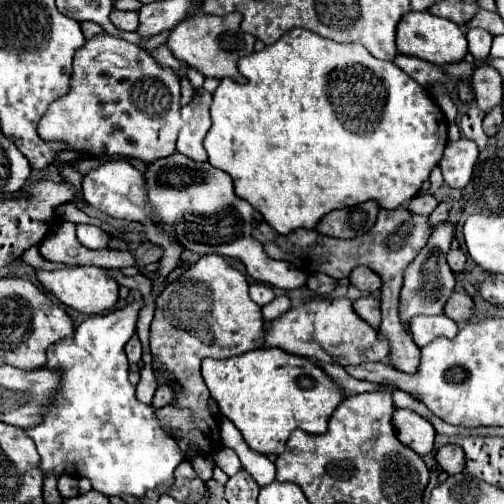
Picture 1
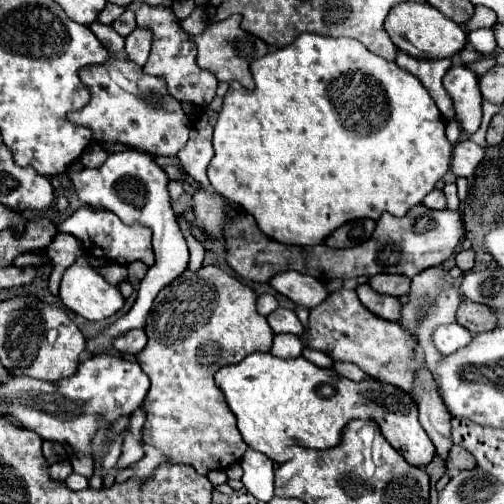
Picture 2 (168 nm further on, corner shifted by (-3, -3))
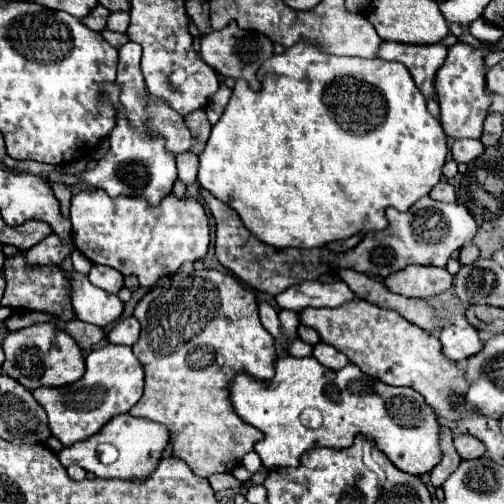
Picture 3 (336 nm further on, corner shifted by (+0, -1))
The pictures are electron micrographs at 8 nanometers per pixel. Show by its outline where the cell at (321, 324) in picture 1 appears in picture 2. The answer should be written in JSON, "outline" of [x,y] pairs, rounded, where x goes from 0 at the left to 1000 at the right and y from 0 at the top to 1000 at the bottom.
{"outline":[[[669,575],[653,587],[653,599],[613,619],[609,687],[641,694],[661,714],[700,718],[728,746],[784,762],[804,778],[823,770],[827,734],[843,730],[843,718],[827,714],[827,671],[819,671],[792,639],[772,639],[736,623],[708,591],[704,575]]]}

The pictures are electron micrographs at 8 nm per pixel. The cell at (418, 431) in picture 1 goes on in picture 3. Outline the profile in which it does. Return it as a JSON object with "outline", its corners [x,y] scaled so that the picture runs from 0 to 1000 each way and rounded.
{"outline":[[[563,706],[544,718],[540,754],[516,754],[496,746],[492,738],[472,738],[460,750],[456,794],[472,825],[512,849],[524,869],[508,877],[504,893],[516,905],[520,921],[540,933],[556,927],[589,927],[595,921],[595,901],[619,889],[690,889],[710,857],[738,869],[750,889],[778,913],[782,925],[810,940],[845,940],[873,917],[873,885],[869,885],[869,833],[861,813],[841,798],[841,790],[817,770],[786,770],[770,766],[738,746],[718,742],[702,722],[663,738],[643,730],[623,706],[583,710]]]}

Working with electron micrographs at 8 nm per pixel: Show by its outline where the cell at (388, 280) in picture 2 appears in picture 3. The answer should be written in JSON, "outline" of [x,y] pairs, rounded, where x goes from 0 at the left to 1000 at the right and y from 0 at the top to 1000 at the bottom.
{"outline":[[[810,528],[794,540],[778,540],[762,556],[766,571],[786,583],[802,583],[813,591],[853,591],[877,583],[897,567],[901,548],[889,544],[885,532],[841,532],[841,528]]]}

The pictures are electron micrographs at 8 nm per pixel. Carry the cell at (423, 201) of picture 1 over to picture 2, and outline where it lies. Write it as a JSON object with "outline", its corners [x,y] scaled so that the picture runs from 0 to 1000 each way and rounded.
{"outline":[[[859,377],[859,381],[851,381],[851,385],[843,389],[839,405],[843,405],[847,413],[859,413],[859,417],[879,417],[879,413],[887,413],[887,393],[883,393],[879,377]]]}

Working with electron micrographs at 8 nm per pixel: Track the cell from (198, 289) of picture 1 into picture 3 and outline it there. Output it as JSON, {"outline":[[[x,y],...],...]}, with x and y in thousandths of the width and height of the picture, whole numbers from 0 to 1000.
{"outline":[[[405,532],[349,540],[294,575],[294,583],[274,599],[266,627],[278,635],[282,659],[262,694],[286,730],[290,762],[278,798],[262,806],[258,821],[325,841],[337,857],[337,905],[365,913],[389,944],[413,948],[429,937],[460,937],[460,929],[476,925],[484,901],[500,893],[504,877],[516,873],[520,861],[468,825],[452,778],[456,754],[476,738],[476,730],[500,746],[536,754],[540,722],[548,714],[544,671],[516,643],[504,579],[460,544],[440,544],[433,536]]]}

